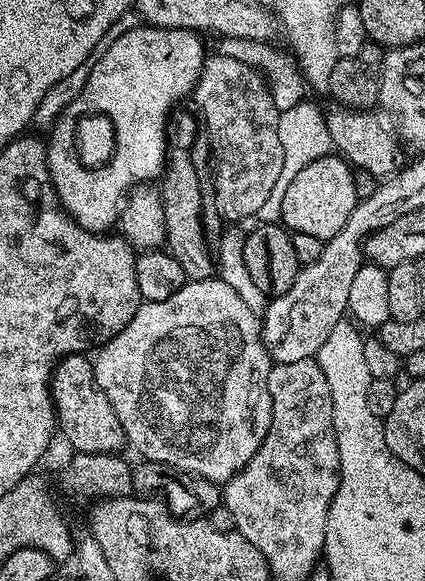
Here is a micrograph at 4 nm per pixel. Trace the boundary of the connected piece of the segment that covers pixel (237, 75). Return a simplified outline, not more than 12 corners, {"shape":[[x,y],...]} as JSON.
{"shape":[[212,54],[193,102],[229,223],[258,215],[282,160],[260,71]]}

